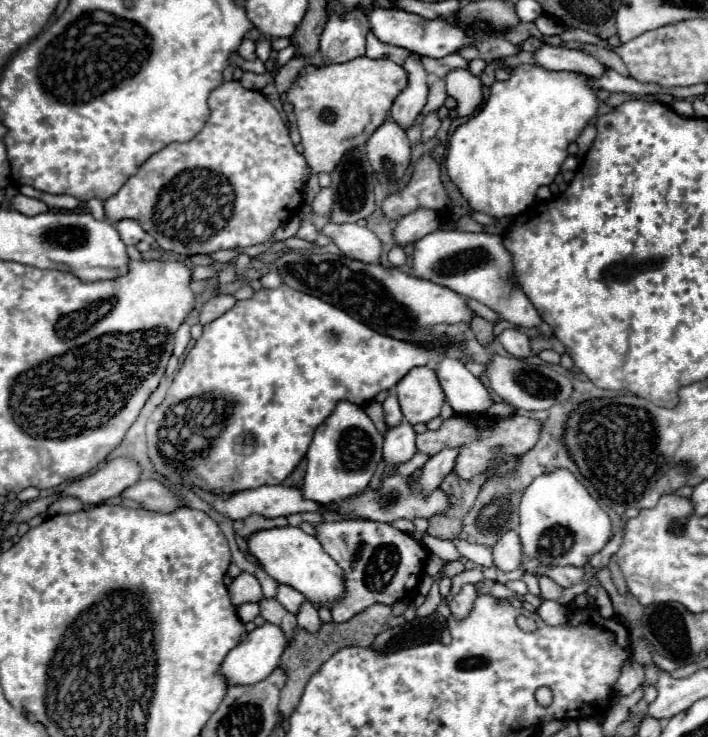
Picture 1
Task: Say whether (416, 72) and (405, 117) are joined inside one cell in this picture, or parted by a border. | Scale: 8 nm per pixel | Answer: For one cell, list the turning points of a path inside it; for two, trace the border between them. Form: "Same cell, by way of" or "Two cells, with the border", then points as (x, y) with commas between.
Same cell, by way of (414, 95)

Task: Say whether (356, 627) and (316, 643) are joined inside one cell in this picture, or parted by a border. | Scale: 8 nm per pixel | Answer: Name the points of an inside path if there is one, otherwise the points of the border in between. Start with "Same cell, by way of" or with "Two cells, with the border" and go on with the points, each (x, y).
Same cell, by way of (336, 634)

